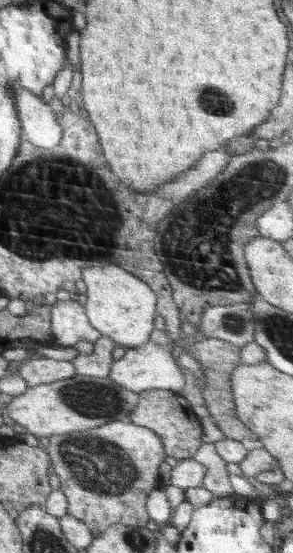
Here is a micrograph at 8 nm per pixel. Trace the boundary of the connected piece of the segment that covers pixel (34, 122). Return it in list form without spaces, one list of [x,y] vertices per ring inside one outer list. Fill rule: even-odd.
[[[17,85],[16,106],[28,141],[46,149],[58,147],[62,143],[64,126],[42,97],[38,97],[22,85]]]

